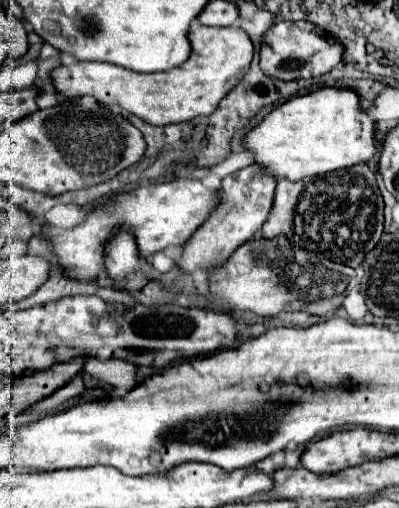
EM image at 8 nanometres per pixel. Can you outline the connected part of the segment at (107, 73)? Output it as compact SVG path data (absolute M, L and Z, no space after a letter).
M193 22L187 38L191 44L189 58L167 72L137 74L113 64L77 62L73 66L57 66L49 76L55 90L67 98L91 94L97 102L107 106L117 104L153 126L185 122L201 114L213 114L217 102L235 86L237 78L249 70L253 56L253 44L241 28L213 28Z

